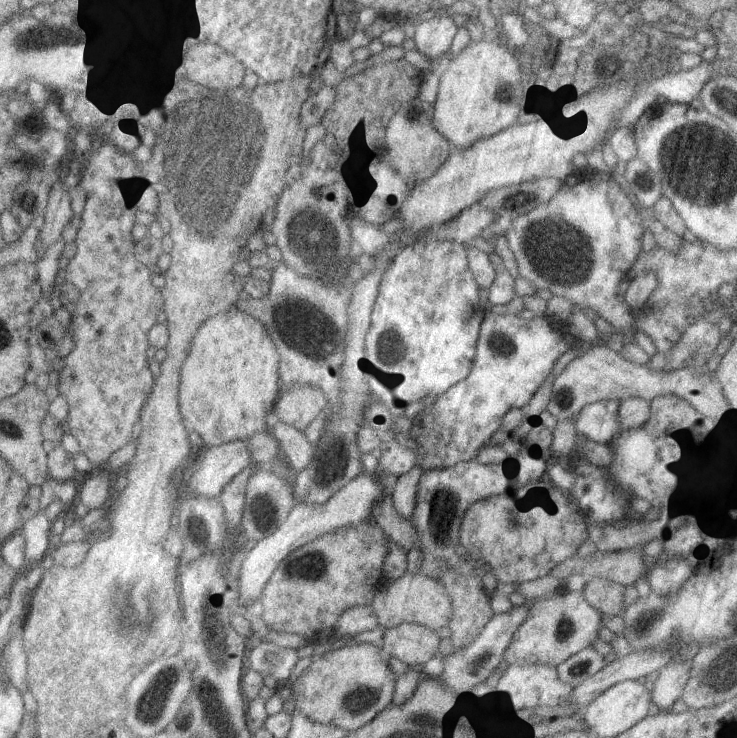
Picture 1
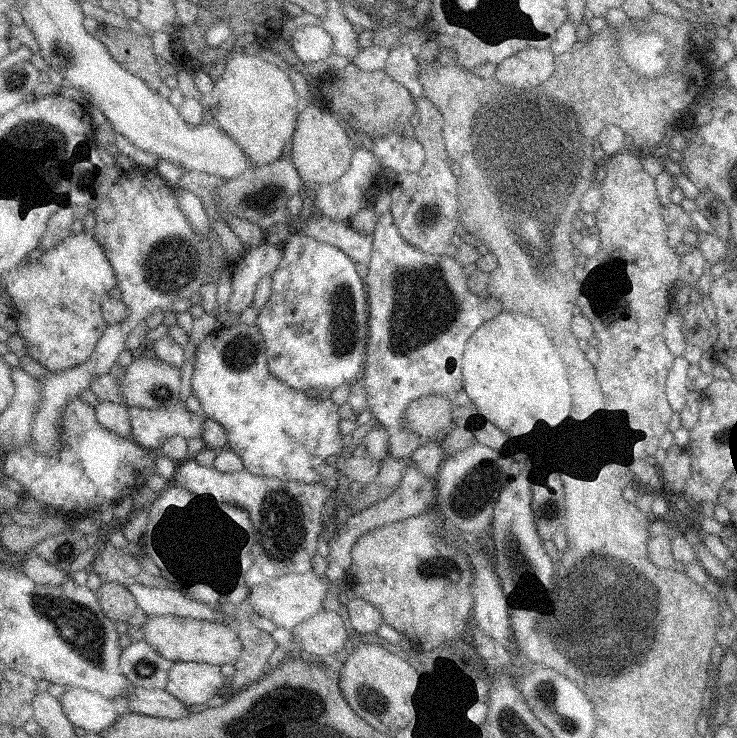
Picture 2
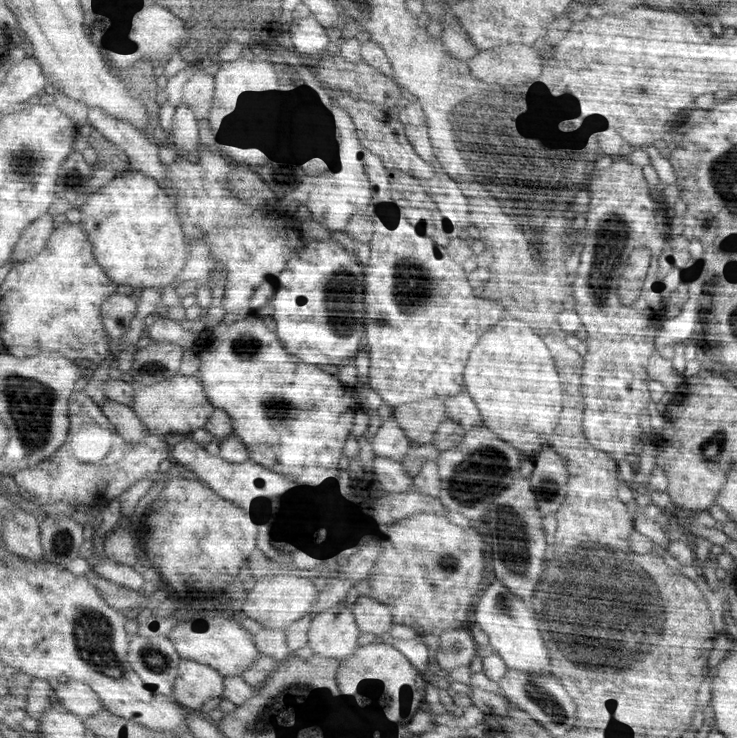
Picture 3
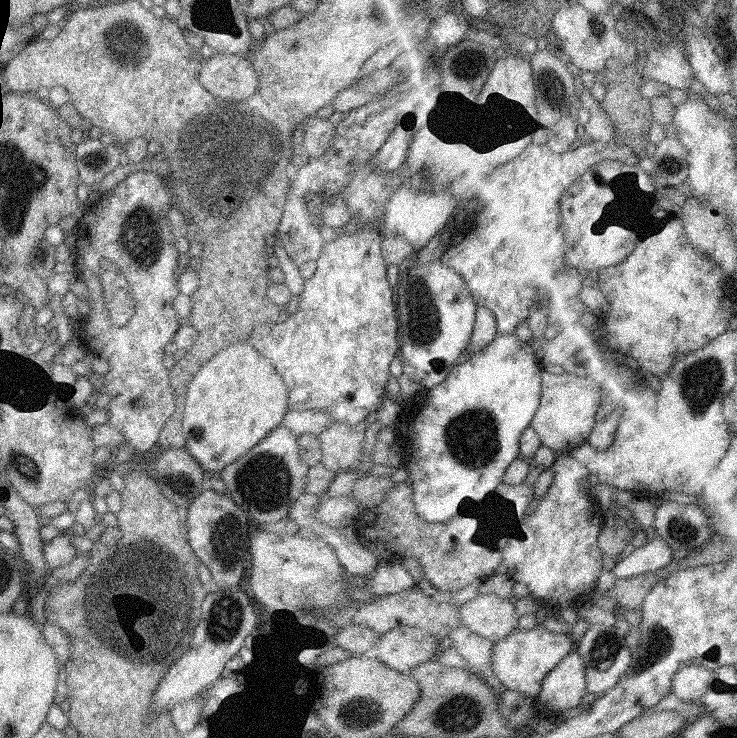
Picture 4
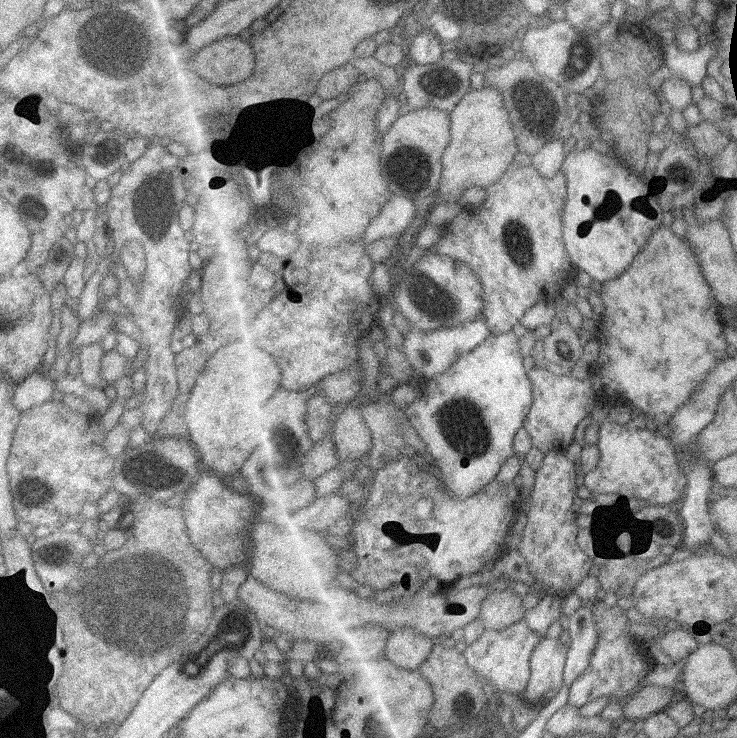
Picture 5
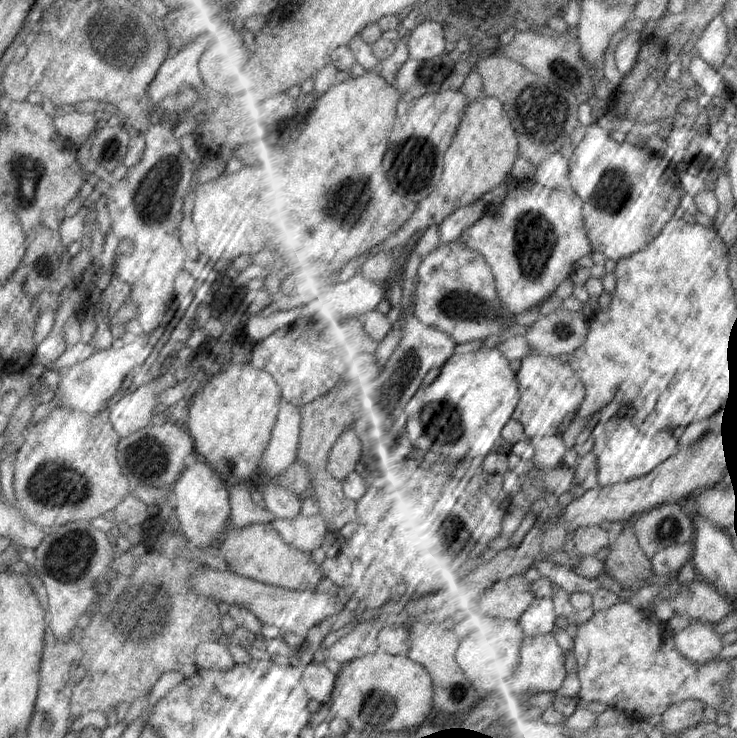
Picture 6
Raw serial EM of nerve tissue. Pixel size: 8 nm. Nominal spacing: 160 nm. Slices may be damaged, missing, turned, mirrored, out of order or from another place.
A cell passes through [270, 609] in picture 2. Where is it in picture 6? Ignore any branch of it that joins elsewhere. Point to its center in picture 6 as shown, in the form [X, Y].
[507, 599]

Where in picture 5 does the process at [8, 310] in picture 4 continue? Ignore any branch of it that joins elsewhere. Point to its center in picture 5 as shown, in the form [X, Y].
[13, 319]

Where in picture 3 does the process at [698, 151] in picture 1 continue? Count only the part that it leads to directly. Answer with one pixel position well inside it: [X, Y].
[16, 170]

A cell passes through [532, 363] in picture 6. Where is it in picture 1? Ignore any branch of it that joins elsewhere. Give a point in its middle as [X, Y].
[599, 422]

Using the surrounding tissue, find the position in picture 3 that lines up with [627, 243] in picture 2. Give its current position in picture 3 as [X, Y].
[624, 240]

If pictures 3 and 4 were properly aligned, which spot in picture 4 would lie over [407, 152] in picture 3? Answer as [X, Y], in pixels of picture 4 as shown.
[337, 165]

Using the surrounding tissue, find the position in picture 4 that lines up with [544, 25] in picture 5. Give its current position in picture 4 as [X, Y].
[565, 12]

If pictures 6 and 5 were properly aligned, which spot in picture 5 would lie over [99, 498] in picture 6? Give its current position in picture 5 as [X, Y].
[92, 503]

